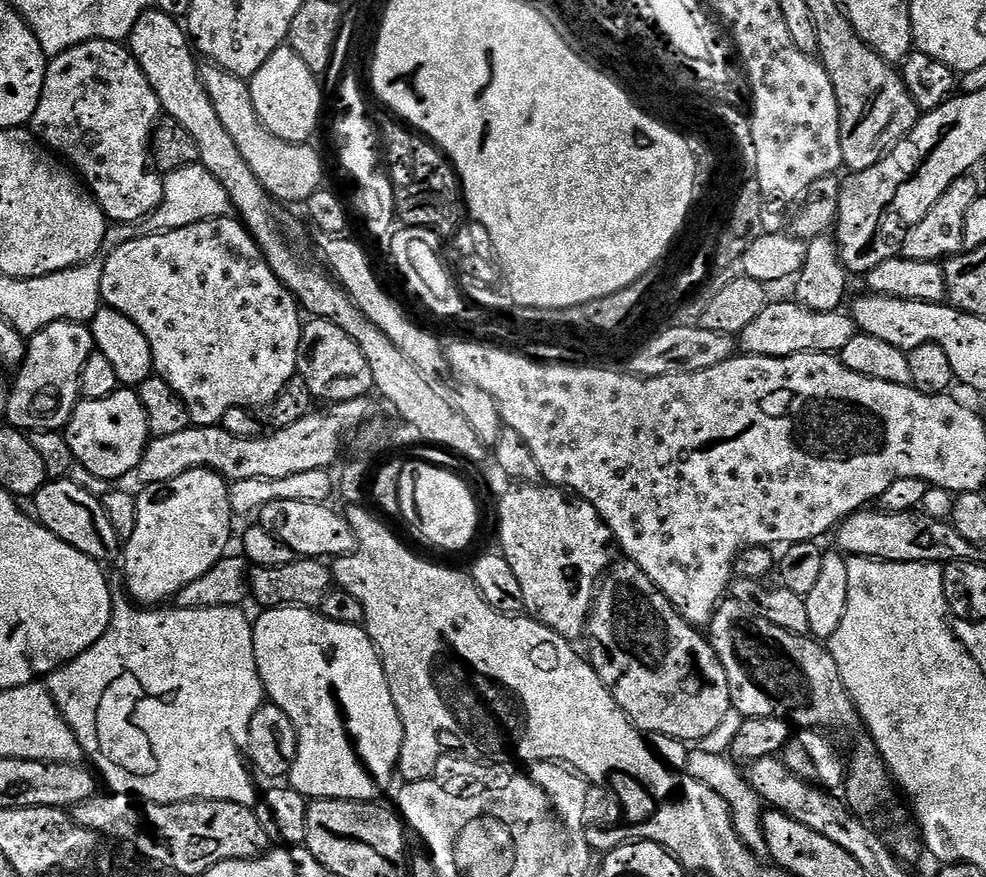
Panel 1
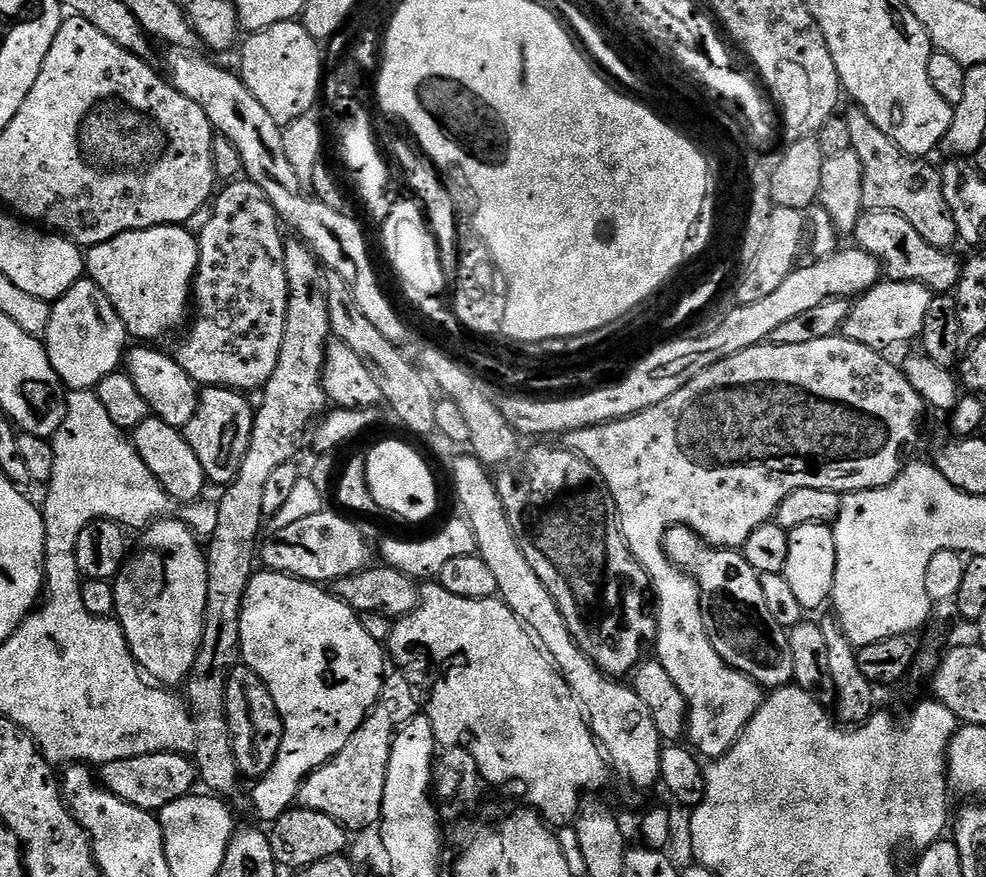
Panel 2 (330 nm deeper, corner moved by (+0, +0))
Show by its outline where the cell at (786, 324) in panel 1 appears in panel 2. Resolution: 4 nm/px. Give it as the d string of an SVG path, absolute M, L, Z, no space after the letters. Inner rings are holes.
M881 279L880 283L863 293L849 309L842 334L848 340L862 342L862 346L877 350L889 350L895 344L908 344L921 335L926 310L933 297L934 293L927 284Z

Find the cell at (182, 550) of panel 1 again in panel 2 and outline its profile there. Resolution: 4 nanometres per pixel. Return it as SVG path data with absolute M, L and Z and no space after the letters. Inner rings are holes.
M161 518L143 529L140 549L129 555L120 575L114 581L115 619L126 634L132 656L141 669L157 685L183 685L192 673L202 642L206 586L208 585L208 557L201 541L178 518Z

